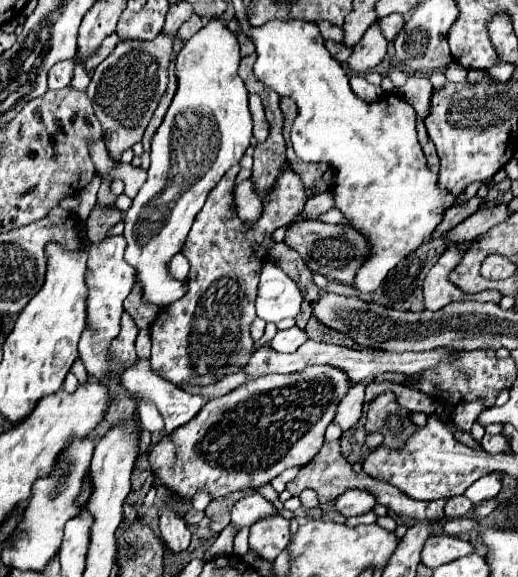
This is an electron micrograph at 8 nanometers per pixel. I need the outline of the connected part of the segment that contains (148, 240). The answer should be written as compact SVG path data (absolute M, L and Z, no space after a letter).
M208 21L204 29L186 41L176 59L178 91L152 139L148 179L134 205L124 213L124 259L136 271L134 285L140 285L142 301L160 309L186 293L186 285L168 273L170 259L182 249L210 189L234 163L240 163L250 145L248 91L238 77L238 65L236 35L222 21Z

